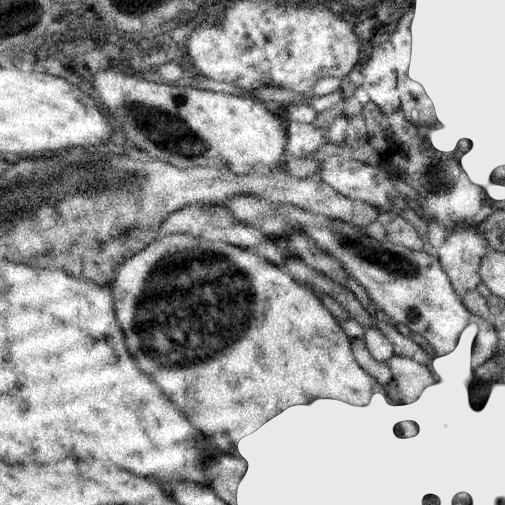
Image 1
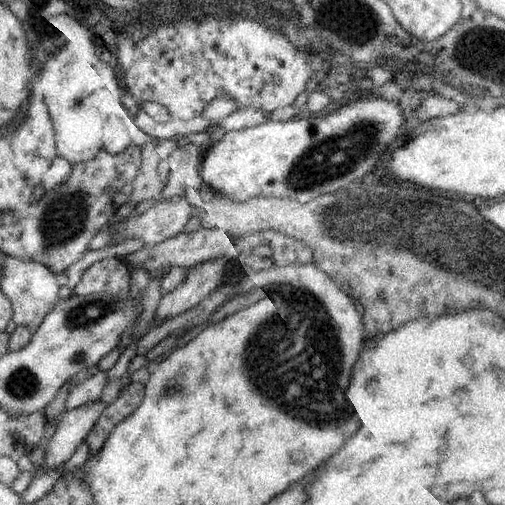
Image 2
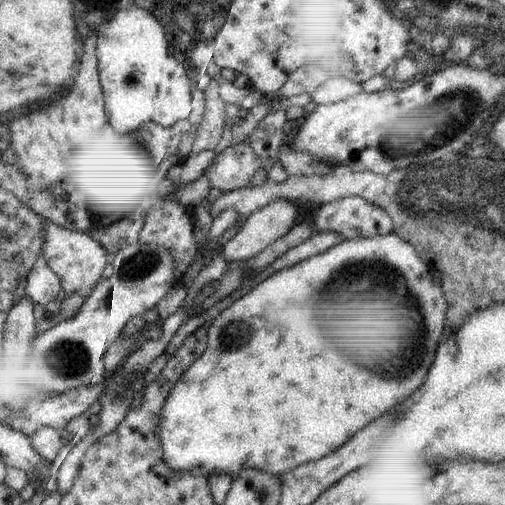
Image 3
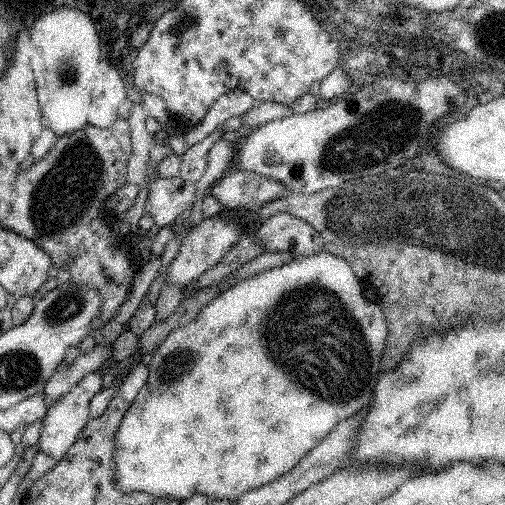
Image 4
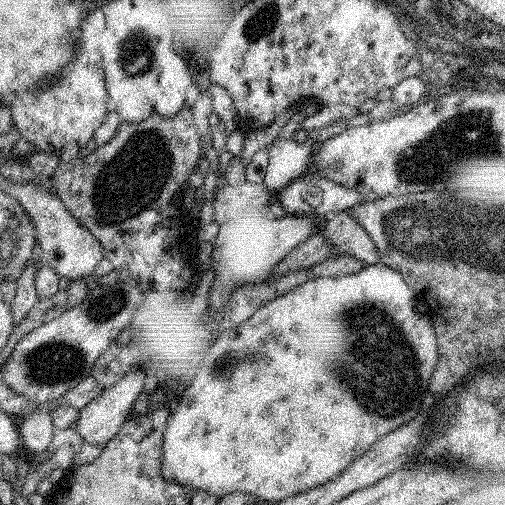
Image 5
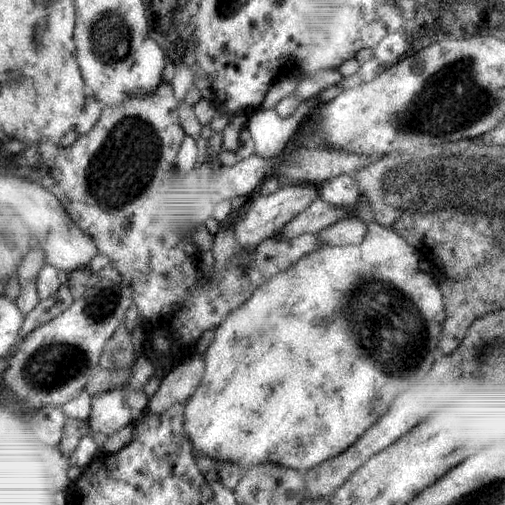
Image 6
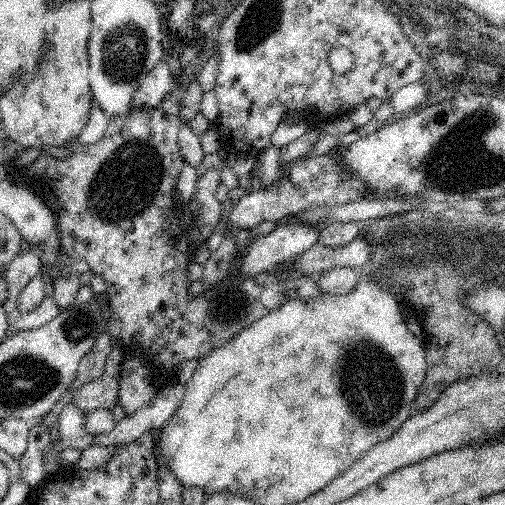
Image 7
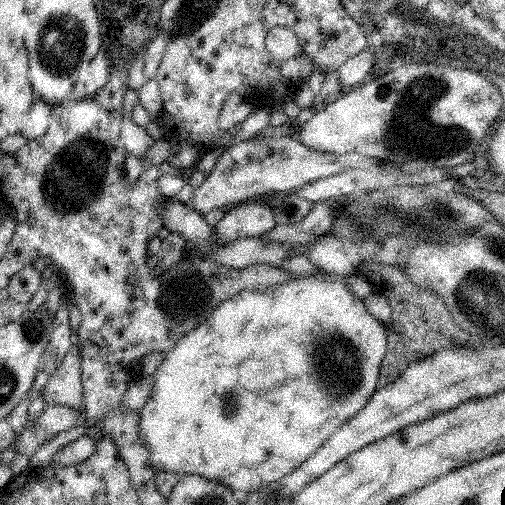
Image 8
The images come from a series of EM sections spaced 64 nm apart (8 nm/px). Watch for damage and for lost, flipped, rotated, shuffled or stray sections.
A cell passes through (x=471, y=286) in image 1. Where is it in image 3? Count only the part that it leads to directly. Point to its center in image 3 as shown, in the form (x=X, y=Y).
(x=76, y=256)

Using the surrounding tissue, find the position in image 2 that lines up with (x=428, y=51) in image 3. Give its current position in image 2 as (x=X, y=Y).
(x=342, y=77)

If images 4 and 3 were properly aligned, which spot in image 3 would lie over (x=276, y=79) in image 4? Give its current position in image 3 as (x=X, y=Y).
(x=352, y=56)

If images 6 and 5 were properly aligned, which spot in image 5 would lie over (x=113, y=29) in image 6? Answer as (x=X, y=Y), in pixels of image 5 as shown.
(x=139, y=40)

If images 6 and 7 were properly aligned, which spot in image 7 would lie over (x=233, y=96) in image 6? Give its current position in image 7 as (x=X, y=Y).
(x=240, y=130)

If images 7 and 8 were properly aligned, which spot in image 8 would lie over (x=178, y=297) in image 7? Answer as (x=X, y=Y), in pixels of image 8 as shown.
(x=135, y=289)

